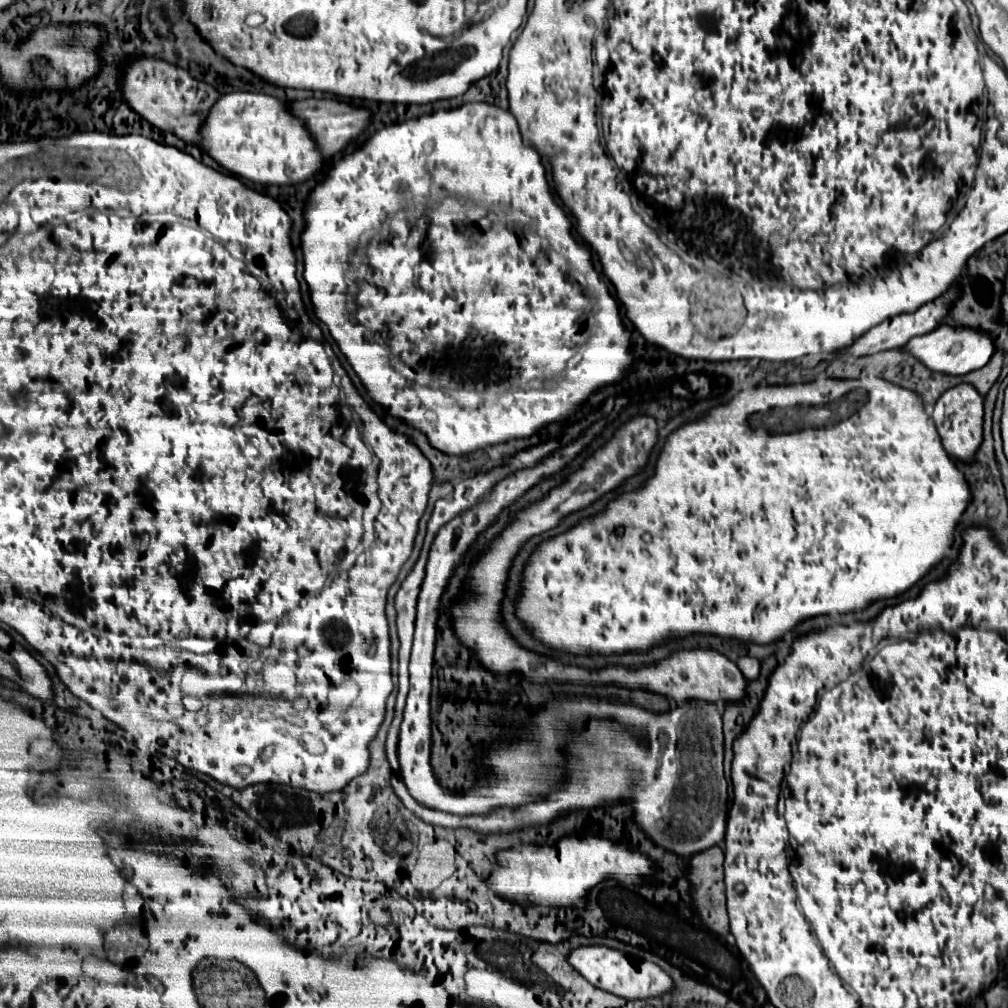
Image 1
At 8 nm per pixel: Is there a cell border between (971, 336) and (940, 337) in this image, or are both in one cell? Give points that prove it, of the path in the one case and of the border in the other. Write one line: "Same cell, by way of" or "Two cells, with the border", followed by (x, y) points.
Same cell, by way of (948, 333)

